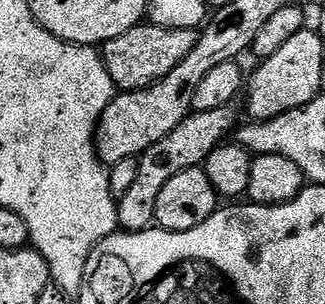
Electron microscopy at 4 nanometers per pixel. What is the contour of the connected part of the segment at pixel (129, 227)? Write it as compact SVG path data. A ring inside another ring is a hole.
M232 106L214 108L210 112L195 111L182 120L182 124L178 124L170 136L162 136L154 148L146 148L146 152L138 159L138 180L134 180L126 196L118 199L116 204L116 221L121 231L147 230L155 223L158 192L162 192L166 180L178 176L178 172L186 172L186 168L203 167L210 152L229 141L238 126L234 111Z

